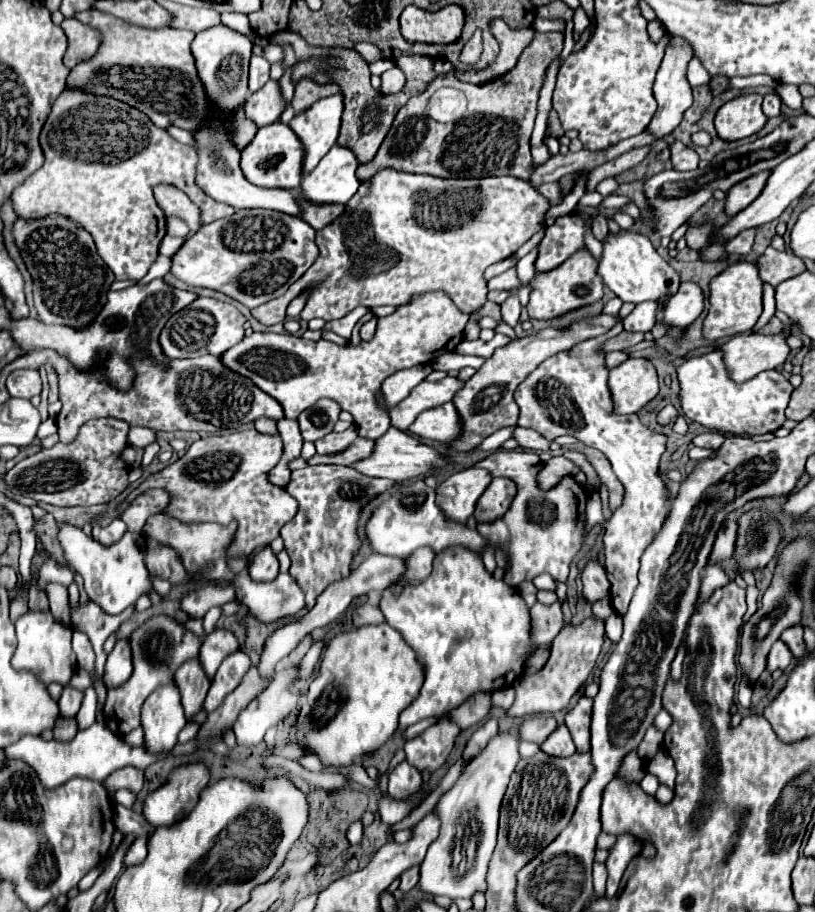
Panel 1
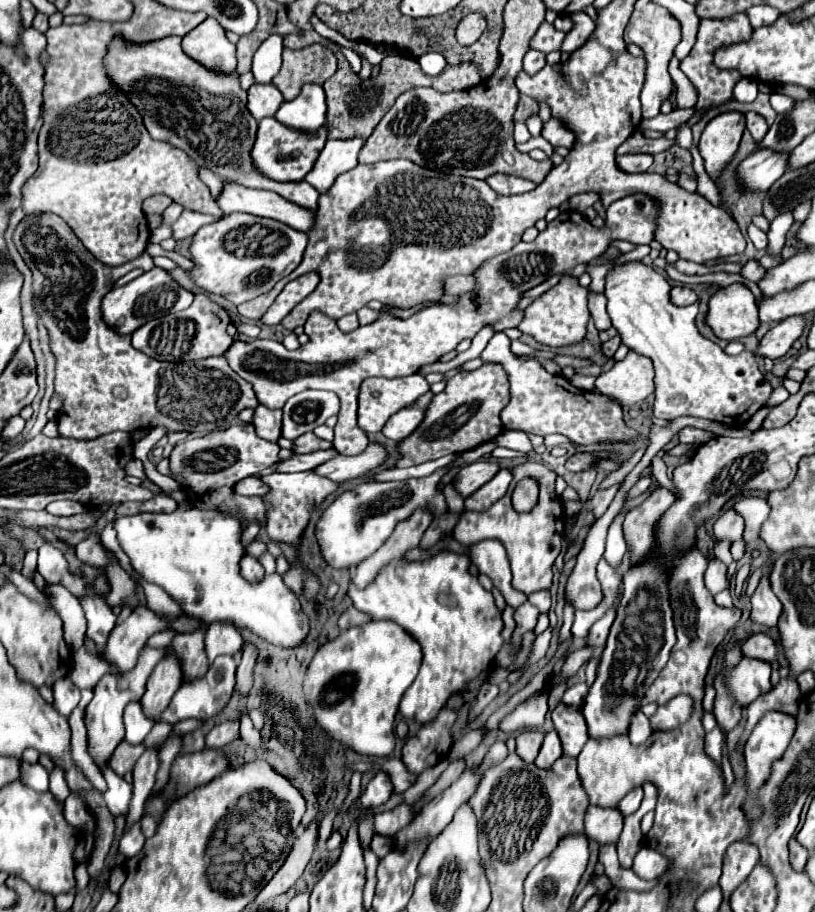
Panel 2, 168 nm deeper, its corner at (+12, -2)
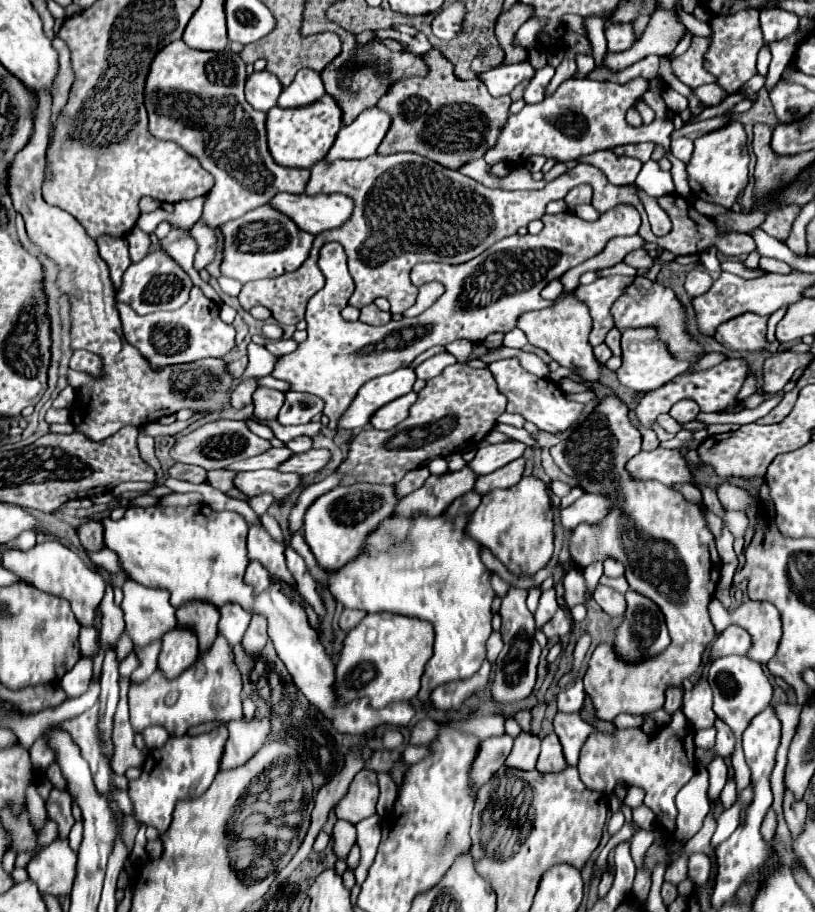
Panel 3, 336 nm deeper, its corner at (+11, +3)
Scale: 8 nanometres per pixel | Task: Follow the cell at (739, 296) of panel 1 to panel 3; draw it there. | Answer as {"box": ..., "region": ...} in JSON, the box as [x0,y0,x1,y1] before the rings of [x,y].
{"box":[714,313,778,351],"region":[[[742,313],[740,317],[734,317],[718,325],[714,337],[726,349],[732,351],[758,351],[758,349],[776,351],[778,343],[766,343],[766,321],[768,317]]]}

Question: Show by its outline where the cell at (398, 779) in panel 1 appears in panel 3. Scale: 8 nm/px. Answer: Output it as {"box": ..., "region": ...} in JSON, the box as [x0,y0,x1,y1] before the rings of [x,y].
{"box":[336,769,380,823],"region":[[[362,769],[354,781],[350,783],[348,793],[342,797],[336,807],[338,819],[346,819],[350,823],[358,823],[376,813],[376,801],[380,795],[378,773],[370,769]]]}

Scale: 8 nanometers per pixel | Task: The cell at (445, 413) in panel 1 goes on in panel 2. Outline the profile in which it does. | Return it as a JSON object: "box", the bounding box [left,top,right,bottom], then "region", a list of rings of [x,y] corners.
{"box":[383,392,433,442],"region":[[[431,392],[423,394],[421,398],[417,398],[417,402],[413,402],[413,406],[405,406],[405,410],[393,414],[393,418],[389,418],[389,422],[383,426],[383,434],[395,442],[407,438],[421,424],[431,398],[433,398]]]}

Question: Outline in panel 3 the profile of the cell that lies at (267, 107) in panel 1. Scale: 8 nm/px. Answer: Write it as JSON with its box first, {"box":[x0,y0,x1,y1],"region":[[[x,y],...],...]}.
{"box":[246,71,282,111],"region":[[[268,71],[252,73],[246,81],[246,101],[256,111],[272,109],[280,97],[280,93],[282,93],[280,81]]]}

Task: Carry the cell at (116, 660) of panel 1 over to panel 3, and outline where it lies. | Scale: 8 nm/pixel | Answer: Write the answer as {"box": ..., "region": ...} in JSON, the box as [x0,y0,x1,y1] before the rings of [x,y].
{"box":[122,579,178,649],"region":[[[128,579],[122,587],[124,591],[124,601],[122,601],[122,611],[124,611],[124,621],[126,621],[126,635],[132,639],[134,649],[146,647],[152,641],[158,641],[164,633],[172,631],[178,623],[176,623],[176,611],[170,605],[170,593],[166,593],[164,589],[150,589],[144,585],[138,585],[136,581]]]}

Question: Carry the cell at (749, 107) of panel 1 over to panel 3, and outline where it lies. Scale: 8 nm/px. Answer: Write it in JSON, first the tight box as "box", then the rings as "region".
{"box":[686,121,748,207],"region":[[[730,121],[722,129],[710,131],[694,141],[694,153],[686,167],[692,193],[698,199],[718,203],[722,207],[732,207],[740,191],[748,185],[748,149],[746,133],[740,121]]]}

